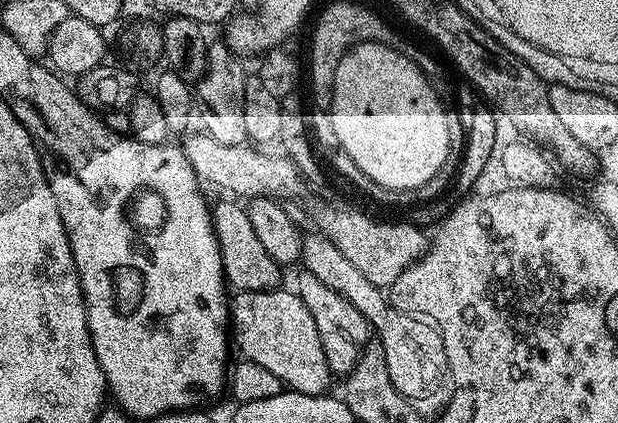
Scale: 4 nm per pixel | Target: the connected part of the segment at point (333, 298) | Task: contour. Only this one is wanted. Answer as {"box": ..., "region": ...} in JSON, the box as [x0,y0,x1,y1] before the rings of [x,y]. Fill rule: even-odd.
{"box":[295,270,371,377],"region":[[[302,270],[297,279],[295,290],[297,296],[307,305],[311,318],[315,320],[315,329],[319,329],[319,341],[323,341],[323,354],[334,376],[344,377],[359,361],[359,357],[371,342],[371,328],[367,320],[345,297],[327,289],[319,277],[310,271]]]}

